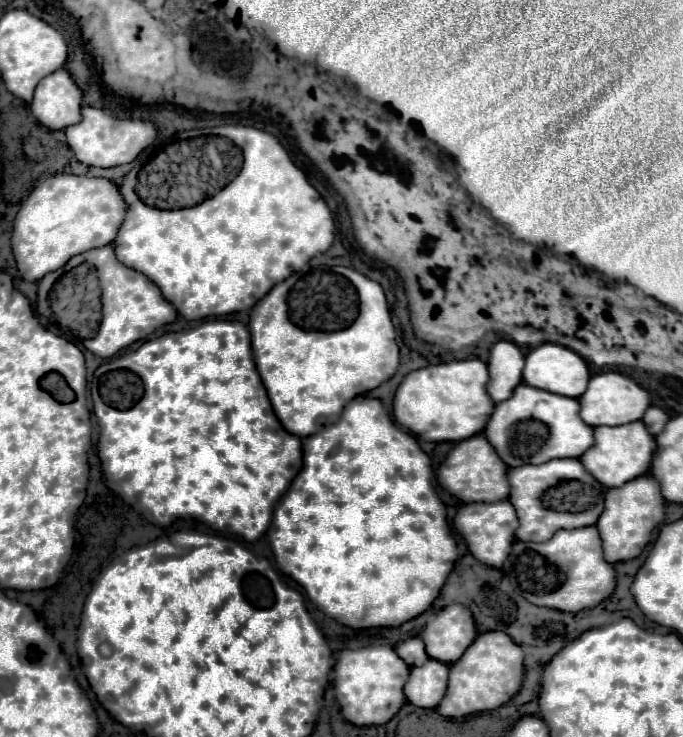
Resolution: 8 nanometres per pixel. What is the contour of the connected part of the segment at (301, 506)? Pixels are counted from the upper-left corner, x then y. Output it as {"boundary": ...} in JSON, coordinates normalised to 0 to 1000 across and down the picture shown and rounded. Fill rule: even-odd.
{"boundary":[[[534,536],[520,539],[505,552],[496,574],[473,582],[464,590],[447,593],[447,601],[444,601],[444,639],[429,650],[423,666],[406,682],[397,715],[391,720],[391,729],[397,734],[397,742],[400,742],[400,750],[403,750],[408,772],[414,777],[426,780],[438,794],[444,794],[449,810],[461,821],[467,821],[467,826],[473,826],[485,840],[490,840],[490,843],[496,843],[502,848],[511,848],[511,851],[523,851],[523,853],[584,851],[587,845],[616,834],[637,815],[637,810],[643,807],[652,786],[657,783],[657,777],[663,775],[663,769],[666,769],[666,764],[672,758],[666,729],[660,729],[660,723],[657,723],[652,685],[649,685],[649,680],[643,677],[643,672],[640,672],[640,666],[634,661],[631,620],[613,607],[613,601],[596,585],[590,585],[587,579],[581,579],[575,574],[575,569],[567,560],[567,555],[564,555],[558,541],[543,541],[543,539],[534,539]],[[490,607],[496,607],[496,615],[485,617],[485,612]]]}

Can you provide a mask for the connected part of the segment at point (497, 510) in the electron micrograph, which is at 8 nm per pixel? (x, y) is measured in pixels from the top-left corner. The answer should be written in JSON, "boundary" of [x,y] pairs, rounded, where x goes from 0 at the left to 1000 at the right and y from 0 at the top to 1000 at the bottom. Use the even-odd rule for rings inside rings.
{"boundary":[[[742,677],[725,682],[684,682],[672,691],[666,701],[666,715],[681,729],[687,748],[701,761],[719,769],[734,769],[739,764],[739,756],[745,756],[745,745],[751,742],[757,712],[760,712],[757,696]]]}

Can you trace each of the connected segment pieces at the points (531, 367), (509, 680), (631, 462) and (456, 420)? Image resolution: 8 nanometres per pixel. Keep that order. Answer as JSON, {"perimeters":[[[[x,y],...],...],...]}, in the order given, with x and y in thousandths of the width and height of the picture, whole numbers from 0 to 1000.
{"perimeters":[[[[795,465],[789,471],[783,471],[772,487],[769,487],[769,501],[766,501],[766,520],[786,525],[786,528],[798,528],[816,536],[827,536],[827,539],[851,539],[851,533],[857,533],[859,520],[862,520],[862,498],[859,490],[845,482],[842,476],[836,476],[833,471],[816,468],[816,465]]],[[[739,856],[701,859],[693,875],[672,897],[660,902],[657,932],[640,965],[649,973],[681,973],[701,965],[719,965],[742,954],[763,932],[769,919],[763,878]]],[[[927,571],[921,577],[871,582],[871,604],[862,612],[857,612],[848,623],[886,661],[909,661],[918,653],[927,653],[950,639],[959,609],[962,601],[959,593],[950,588],[947,577],[941,571]]],[[[701,487],[663,490],[652,495],[631,495],[599,506],[575,544],[578,569],[619,598],[678,598],[701,590],[725,555],[710,522],[716,520],[713,493]]]]}

